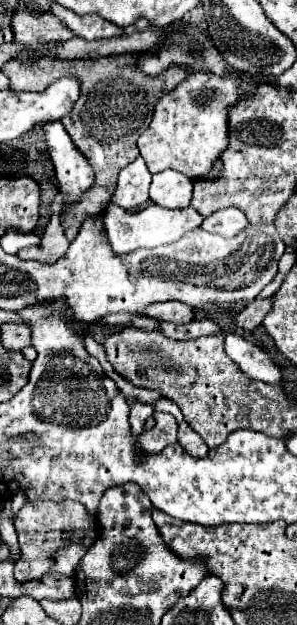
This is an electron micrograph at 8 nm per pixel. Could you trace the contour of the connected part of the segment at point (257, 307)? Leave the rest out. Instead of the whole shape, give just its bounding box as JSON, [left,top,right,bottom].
[234,297,270,331]

